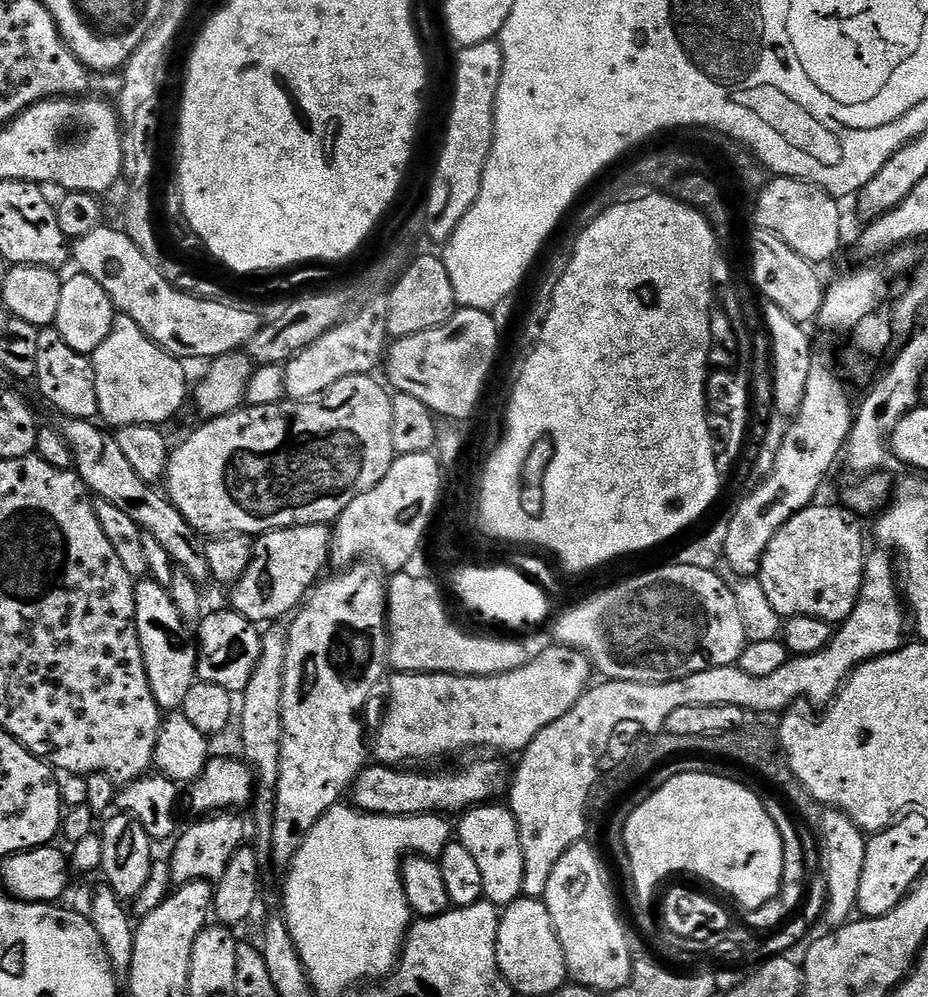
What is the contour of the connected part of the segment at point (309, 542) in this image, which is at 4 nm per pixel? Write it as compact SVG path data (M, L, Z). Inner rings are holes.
M311 524L310 526L298 526L297 528L280 528L276 532L263 533L255 541L252 549L252 561L246 570L246 574L242 574L240 581L231 589L231 611L242 614L257 626L264 626L269 622L283 621L280 619L284 615L287 617L289 614L295 613L301 607L305 597L313 591L314 585L321 579L320 571L324 567L326 569L329 567L331 551L332 528L326 524Z

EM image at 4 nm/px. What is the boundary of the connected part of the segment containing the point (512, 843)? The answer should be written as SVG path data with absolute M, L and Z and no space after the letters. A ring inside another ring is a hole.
M485 802L473 806L459 817L458 843L470 850L482 873L484 899L490 904L507 906L524 896L524 851L518 834L518 822L511 808L496 803Z

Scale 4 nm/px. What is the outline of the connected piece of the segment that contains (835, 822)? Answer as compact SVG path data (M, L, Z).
M828 810L825 811L824 821L820 824L820 832L824 835L824 884L823 887L826 889L826 903L822 908L822 920L826 925L829 924L829 929L835 930L842 927L842 925L849 923L853 919L854 913L857 911L856 899L858 898L858 882L862 882L862 870L864 869L864 863L866 862L866 846L868 845L868 840L866 839L865 833L861 832L860 827L853 822L851 817L845 812L839 810Z

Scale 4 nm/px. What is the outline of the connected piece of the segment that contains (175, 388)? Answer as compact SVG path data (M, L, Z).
M117 315L110 338L90 353L90 359L94 366L94 386L98 390L99 419L109 429L135 424L164 426L167 420L179 414L184 399L187 396L189 399L190 384L188 388L185 365L164 348L159 348L134 318Z

